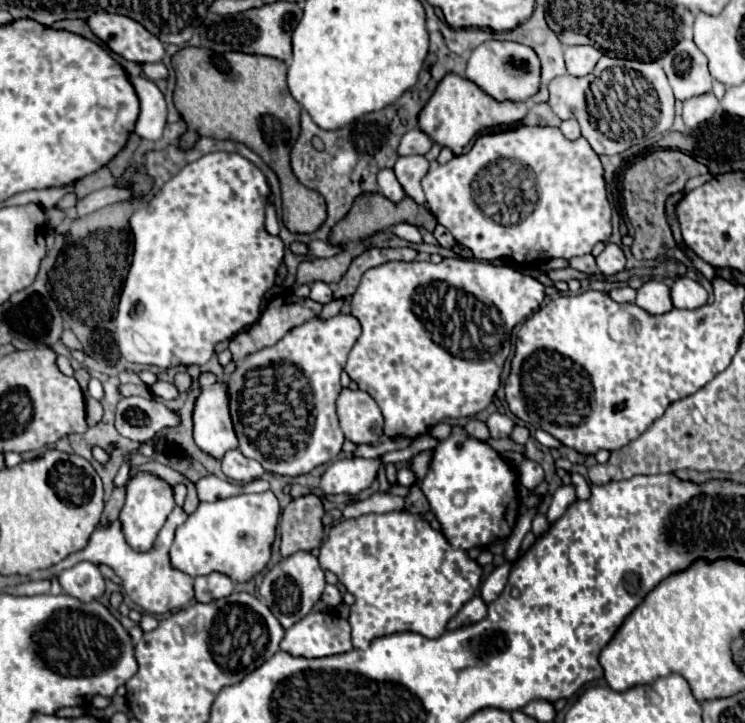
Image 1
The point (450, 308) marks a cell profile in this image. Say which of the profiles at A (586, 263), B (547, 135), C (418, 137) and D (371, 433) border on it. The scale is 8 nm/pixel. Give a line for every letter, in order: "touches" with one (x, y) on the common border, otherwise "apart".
A: apart
B: touches (482, 260)
C: apart
D: touches (377, 405)

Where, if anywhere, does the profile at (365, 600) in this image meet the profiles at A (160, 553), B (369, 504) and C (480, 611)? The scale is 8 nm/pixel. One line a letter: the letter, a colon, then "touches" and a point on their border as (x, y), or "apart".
A: apart
B: touches (372, 512)
C: touches (459, 610)

